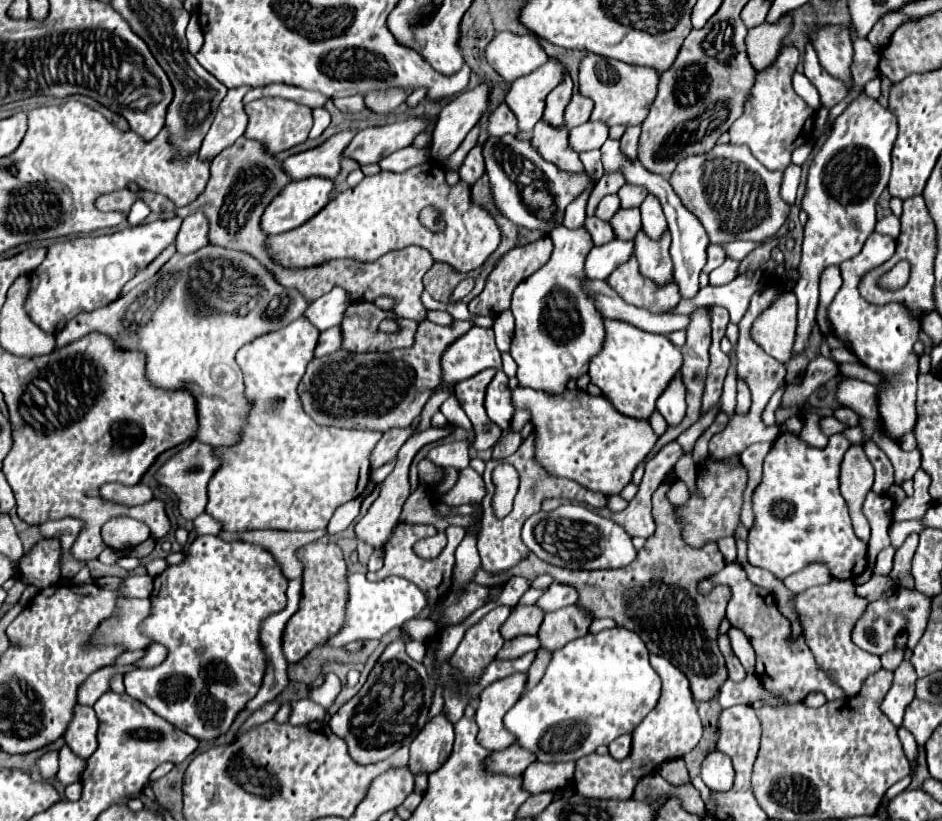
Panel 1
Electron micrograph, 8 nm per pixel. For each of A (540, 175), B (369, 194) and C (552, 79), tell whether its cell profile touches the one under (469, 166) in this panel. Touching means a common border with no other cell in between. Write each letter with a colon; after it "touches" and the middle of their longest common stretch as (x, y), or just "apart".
A: touches (483, 159)
B: touches (465, 182)
C: apart

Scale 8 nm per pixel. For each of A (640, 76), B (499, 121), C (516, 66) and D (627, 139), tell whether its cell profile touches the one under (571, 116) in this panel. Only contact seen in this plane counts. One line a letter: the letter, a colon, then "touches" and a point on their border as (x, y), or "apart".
A: touches (588, 99)
B: apart
C: apart
D: apart

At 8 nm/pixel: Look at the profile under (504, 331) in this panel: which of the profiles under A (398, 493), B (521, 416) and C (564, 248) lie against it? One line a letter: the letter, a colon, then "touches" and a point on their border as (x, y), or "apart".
A: apart
B: apart
C: touches (514, 327)

